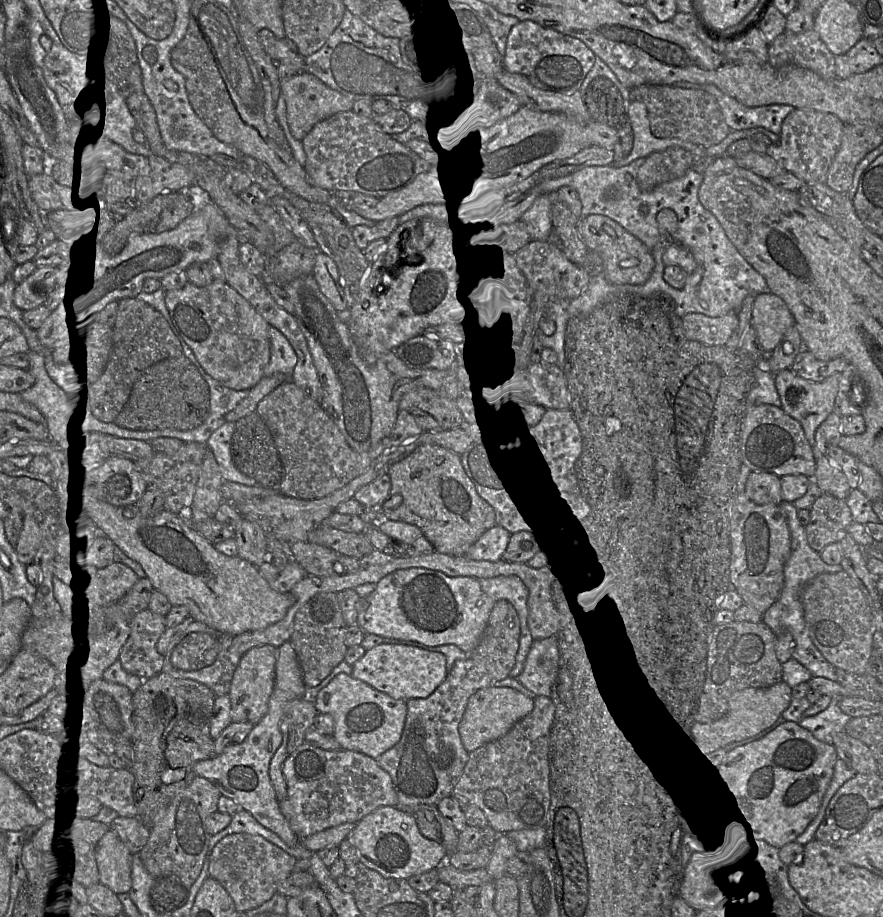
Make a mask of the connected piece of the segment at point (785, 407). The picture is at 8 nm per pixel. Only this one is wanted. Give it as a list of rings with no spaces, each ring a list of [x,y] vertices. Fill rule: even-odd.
[[[790,369],[781,370],[774,375],[782,410],[801,424],[811,446],[815,444],[815,432],[818,427],[834,412],[839,377],[840,374],[833,374],[822,382],[813,382],[796,375]]]

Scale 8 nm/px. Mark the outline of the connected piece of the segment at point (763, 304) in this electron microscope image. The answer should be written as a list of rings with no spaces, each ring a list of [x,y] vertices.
[[[756,295],[753,303],[751,326],[754,328],[759,348],[769,355],[783,339],[795,320],[786,303],[777,295]]]

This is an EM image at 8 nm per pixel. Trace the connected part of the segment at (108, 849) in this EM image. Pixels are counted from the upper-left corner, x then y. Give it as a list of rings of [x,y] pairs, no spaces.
[[[110,828],[97,844],[95,860],[99,883],[115,894],[129,893],[132,886],[133,854]]]

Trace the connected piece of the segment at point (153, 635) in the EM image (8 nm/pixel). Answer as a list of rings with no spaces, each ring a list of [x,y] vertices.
[[[149,609],[139,612],[131,621],[131,633],[123,646],[119,660],[122,667],[143,680],[154,677],[162,672],[164,656],[157,651],[157,642],[167,629],[165,617],[153,613]]]

